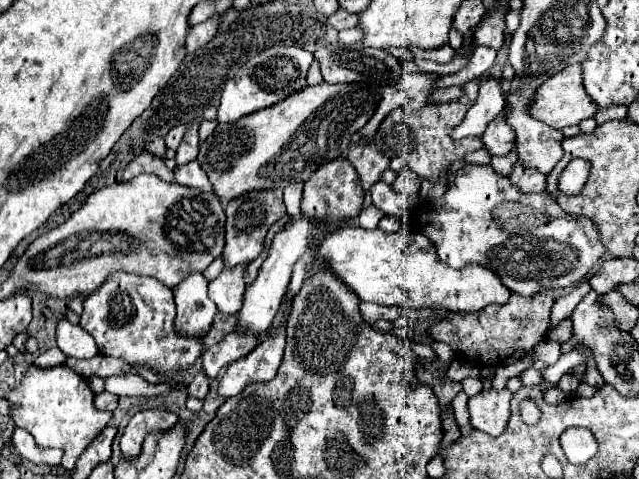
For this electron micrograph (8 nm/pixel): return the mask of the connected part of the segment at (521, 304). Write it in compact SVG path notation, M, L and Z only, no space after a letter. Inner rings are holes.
M513 293L505 305L493 303L477 313L447 313L429 329L429 335L435 341L445 341L455 353L465 355L481 367L501 365L515 351L527 353L545 339L553 303L555 299L543 293L537 297L517 297L517 293Z

